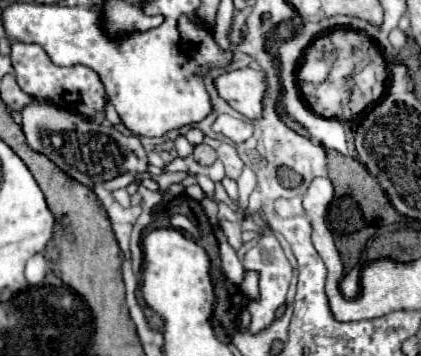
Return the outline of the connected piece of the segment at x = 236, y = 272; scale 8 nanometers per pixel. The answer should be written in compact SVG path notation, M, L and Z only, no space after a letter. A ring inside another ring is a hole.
M218 226L216 230L216 238L218 238L218 244L220 244L220 258L222 258L222 270L224 274L234 282L234 284L240 284L242 278L244 278L244 268L242 268L242 262L236 254L236 250L230 246L224 230Z

